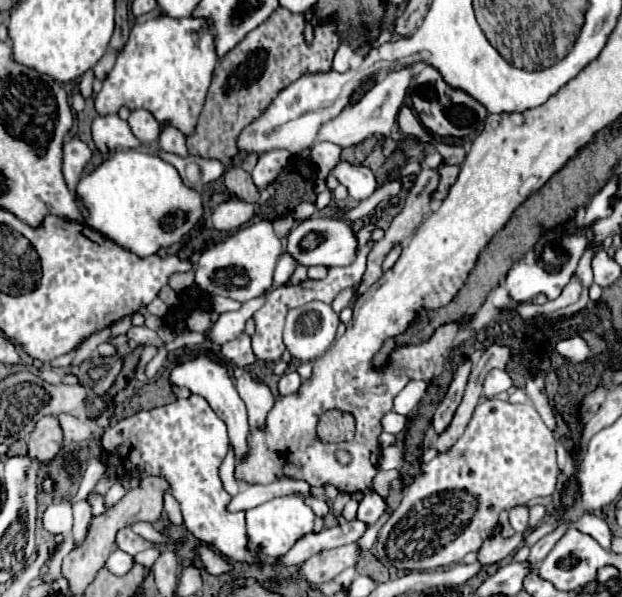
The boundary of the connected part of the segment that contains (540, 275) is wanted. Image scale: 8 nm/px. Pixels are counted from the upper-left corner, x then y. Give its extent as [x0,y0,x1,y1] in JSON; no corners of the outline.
[505,260,577,302]

